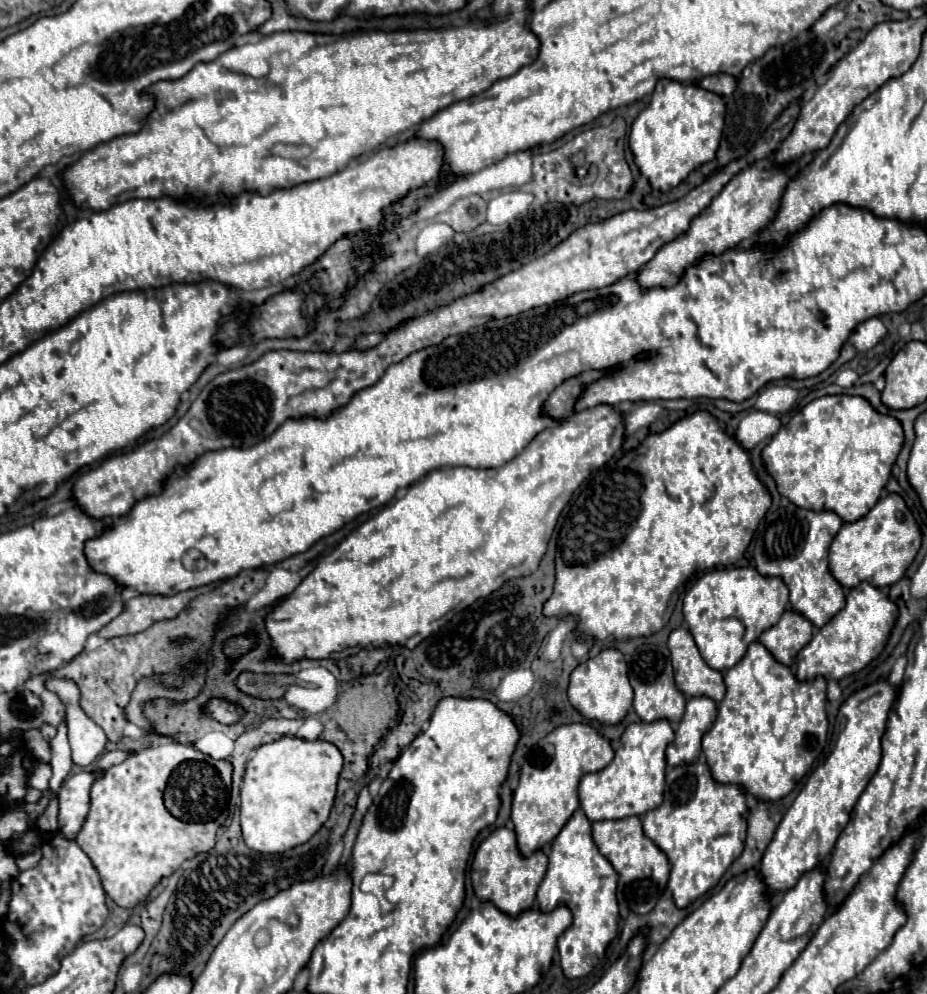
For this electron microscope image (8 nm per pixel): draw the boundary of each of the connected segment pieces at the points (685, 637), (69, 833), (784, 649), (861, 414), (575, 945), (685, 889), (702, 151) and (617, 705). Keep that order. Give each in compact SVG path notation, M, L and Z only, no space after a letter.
M684 628L674 630L668 638L668 648L672 654L676 688L686 698L706 696L718 704L726 692L722 674L704 662L690 632Z
M82 770L64 780L58 792L58 830L64 838L76 840L90 810L90 788L102 774L104 770Z
M786 610L776 626L766 630L758 642L784 666L792 668L796 654L810 642L814 626L798 612Z
M822 396L806 404L792 420L778 430L776 436L764 446L762 462L774 478L780 496L788 498L794 506L806 510L828 510L842 518L842 522L856 522L878 502L890 478L890 468L902 450L904 432L896 418L878 414L868 400L860 396Z
M582 810L574 812L574 816L568 820L568 824L562 828L562 832L556 836L548 850L548 870L546 876L538 888L536 902L540 912L552 912L558 906L566 906L572 912L572 926L558 938L558 954L560 954L560 966L566 978L582 978L588 976L590 970L604 958L608 944L616 938L618 934L618 902L616 902L616 870L608 866L608 860L596 850L596 844L592 842L590 834L590 820Z
M704 762L666 770L664 802L642 816L644 834L670 862L668 890L676 908L686 908L712 890L728 866L742 854L746 840L746 794L740 786L718 784Z
M660 80L654 88L650 104L638 114L630 128L630 150L634 156L634 162L644 178L648 178L650 186L660 192L668 192L676 188L694 168L714 160L720 138L724 128L724 102L718 94L712 94L708 90L700 90L694 84L682 84L674 80Z
M604 650L596 658L582 662L570 676L568 700L588 720L596 720L602 726L616 726L624 720L632 706L632 686L628 682L628 670L622 652Z

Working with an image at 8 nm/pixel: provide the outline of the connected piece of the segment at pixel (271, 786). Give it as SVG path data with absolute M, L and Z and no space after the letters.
M284 736L260 746L248 762L242 784L240 824L246 846L262 854L282 854L308 842L328 820L340 770L340 750L324 740L304 742L296 736Z

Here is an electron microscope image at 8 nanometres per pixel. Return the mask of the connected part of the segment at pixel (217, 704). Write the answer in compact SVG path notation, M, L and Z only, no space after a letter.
M220 698L208 700L206 706L202 708L202 712L208 714L210 718L214 718L216 722L222 722L222 724L236 724L244 716L244 708L240 708L238 704L220 700Z

